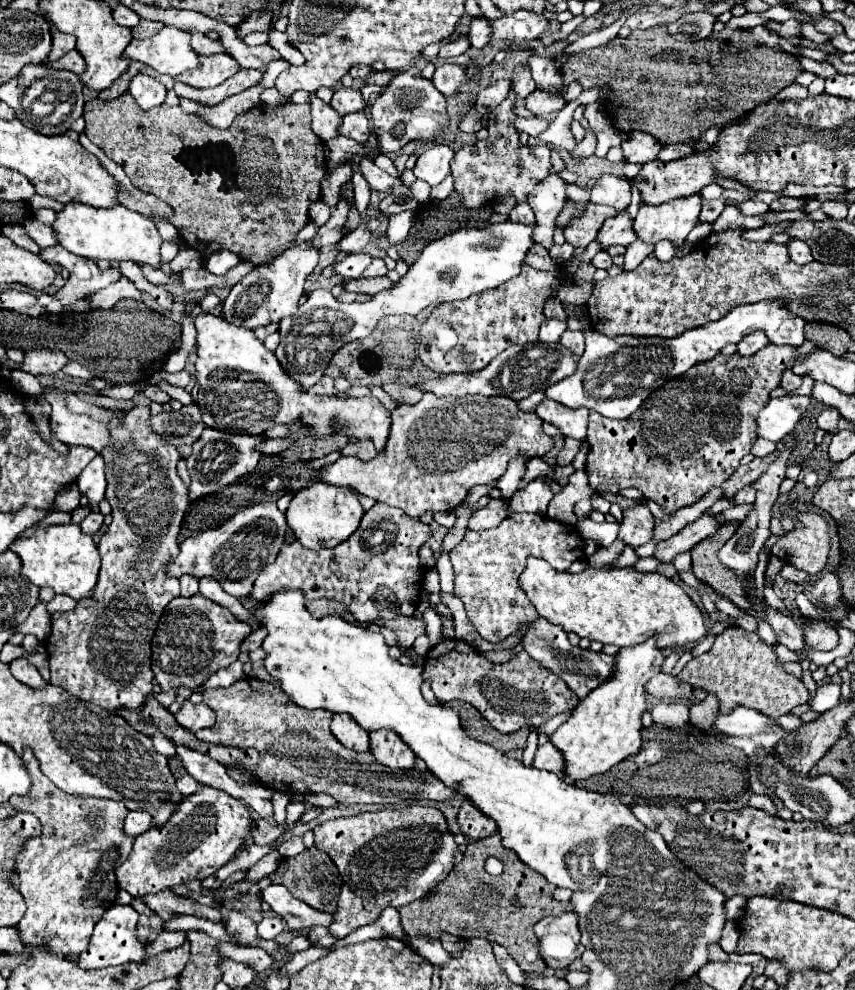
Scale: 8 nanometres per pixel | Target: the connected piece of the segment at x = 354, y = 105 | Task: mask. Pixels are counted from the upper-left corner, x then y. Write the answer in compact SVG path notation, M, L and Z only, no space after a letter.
M339 88L335 94L333 94L333 100L331 100L331 106L341 114L351 114L351 112L361 112L365 110L367 102L363 100L363 94L359 90L353 90L353 88Z

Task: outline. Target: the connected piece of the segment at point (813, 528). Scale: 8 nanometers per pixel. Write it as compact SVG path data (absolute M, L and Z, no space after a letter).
M805 514L801 526L783 534L771 554L807 574L821 574L829 552L829 528L819 514Z

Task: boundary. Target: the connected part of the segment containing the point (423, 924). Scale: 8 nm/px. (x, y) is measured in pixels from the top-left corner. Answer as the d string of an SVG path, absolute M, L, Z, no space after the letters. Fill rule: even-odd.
M491 834L483 840L469 842L463 862L453 868L445 882L439 884L439 890L429 900L417 900L399 908L401 926L409 936L429 936L439 938L443 932L457 938L489 938L507 948L509 956L521 966L527 974L545 972L545 962L537 950L537 938L533 926L545 916L557 916L571 910L569 902L553 900L555 886L549 884L543 876L537 876L531 868L525 868L517 860L515 852L509 852L501 844L501 836ZM495 856L503 862L505 870L501 876L489 876L485 872L485 860Z

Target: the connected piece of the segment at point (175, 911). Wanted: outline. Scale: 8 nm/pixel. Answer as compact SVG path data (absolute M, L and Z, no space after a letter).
M165 890L159 892L157 896L143 896L143 900L149 904L149 908L159 914L163 920L169 920L169 916L179 916L179 914L191 914L199 918L207 918L211 922L223 922L223 916L219 910L203 906L195 900L189 898L179 898L173 892Z

